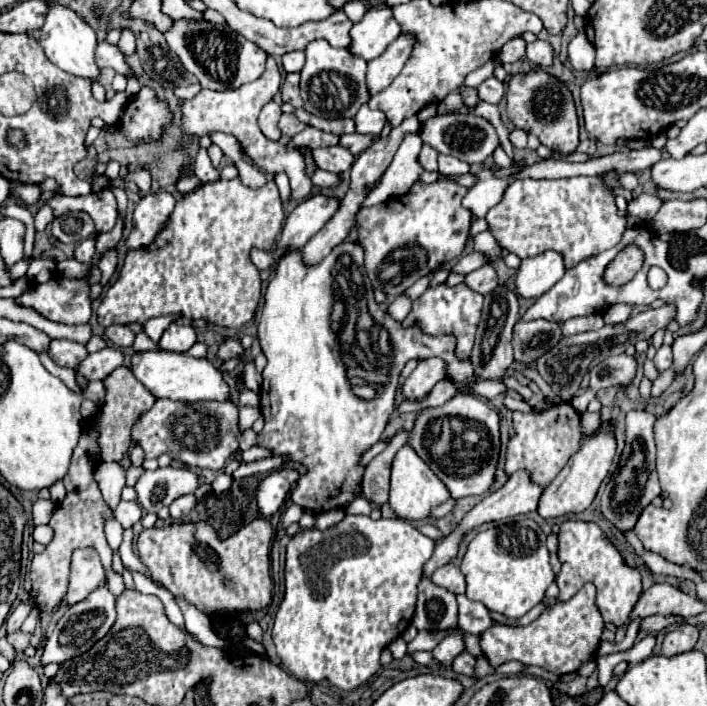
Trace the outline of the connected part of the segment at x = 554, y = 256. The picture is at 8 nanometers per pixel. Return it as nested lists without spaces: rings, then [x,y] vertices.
[[[545,251],[531,259],[521,259],[515,277],[515,293],[523,299],[537,299],[549,291],[563,275],[563,257],[555,251]]]

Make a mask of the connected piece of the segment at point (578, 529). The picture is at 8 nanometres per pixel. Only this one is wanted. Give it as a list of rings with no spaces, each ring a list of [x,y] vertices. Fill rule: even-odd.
[[[565,521],[559,527],[559,561],[561,573],[557,575],[557,585],[561,589],[559,599],[567,601],[583,587],[587,581],[595,583],[597,587],[597,607],[607,623],[617,627],[629,621],[629,615],[639,599],[641,593],[641,575],[639,571],[631,569],[621,553],[611,545],[611,541],[603,535],[603,531],[595,523],[585,521]]]

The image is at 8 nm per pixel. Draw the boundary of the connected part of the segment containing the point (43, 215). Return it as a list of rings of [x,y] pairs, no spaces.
[[[43,205],[43,207],[37,211],[37,215],[35,215],[35,229],[37,229],[37,231],[43,231],[53,219],[55,219],[55,217],[53,217],[51,207]]]

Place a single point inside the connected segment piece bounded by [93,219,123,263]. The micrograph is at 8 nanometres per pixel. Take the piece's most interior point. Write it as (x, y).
(108, 240)

